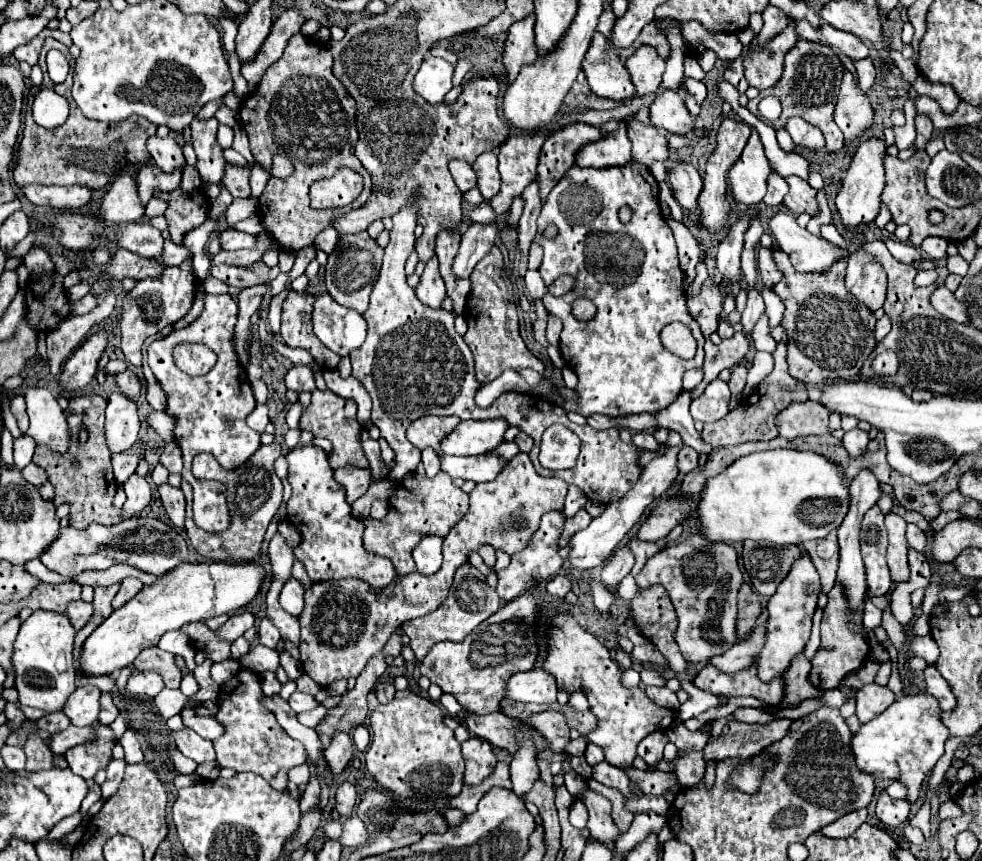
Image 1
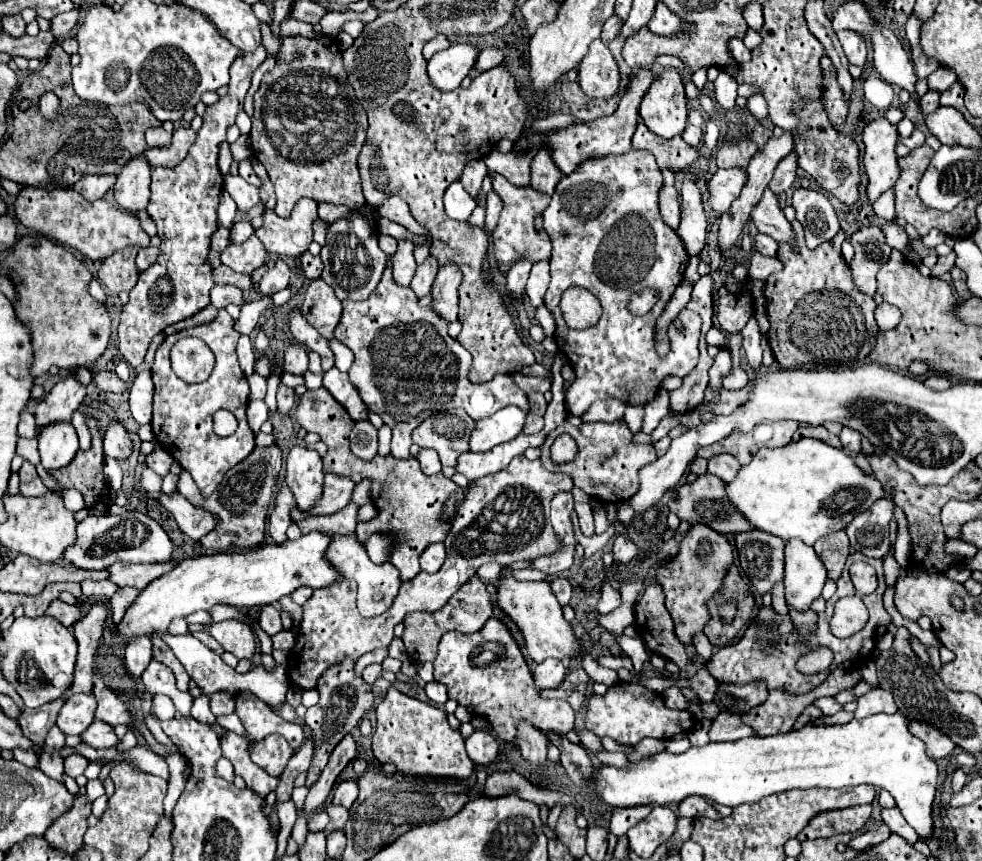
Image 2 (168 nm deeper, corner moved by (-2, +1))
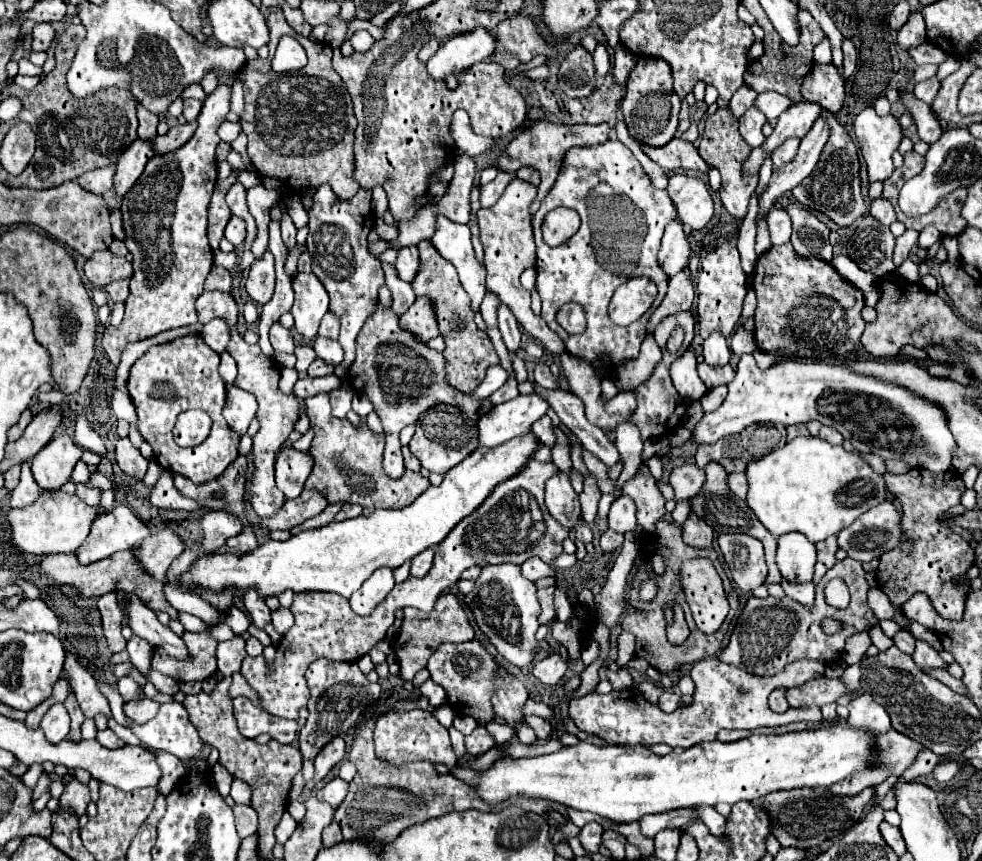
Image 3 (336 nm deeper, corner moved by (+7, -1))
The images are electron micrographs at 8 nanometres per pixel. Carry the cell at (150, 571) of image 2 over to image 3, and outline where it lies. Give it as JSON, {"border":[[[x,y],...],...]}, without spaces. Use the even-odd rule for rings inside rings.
{"border":[[[164,525],[158,533],[152,533],[146,543],[142,543],[136,551],[136,557],[146,573],[164,581],[164,575],[170,563],[186,549],[180,537],[172,531],[170,525]]]}

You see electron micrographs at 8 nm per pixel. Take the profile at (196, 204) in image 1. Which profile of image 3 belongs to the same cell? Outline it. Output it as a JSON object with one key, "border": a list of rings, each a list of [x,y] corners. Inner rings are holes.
{"border":[[[220,85],[206,97],[194,137],[172,153],[154,155],[134,187],[122,197],[124,243],[134,257],[134,275],[130,279],[130,295],[126,299],[122,323],[118,327],[106,327],[102,335],[104,351],[114,365],[120,363],[124,345],[198,321],[194,303],[204,291],[202,285],[214,259],[206,237],[206,215],[218,177],[214,151],[220,137],[216,135],[216,129],[226,121],[228,111],[230,85]]]}

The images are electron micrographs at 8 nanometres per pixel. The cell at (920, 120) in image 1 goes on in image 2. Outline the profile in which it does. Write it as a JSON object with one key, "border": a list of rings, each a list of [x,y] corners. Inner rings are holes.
{"border":[[[927,91],[921,99],[919,99],[919,111],[925,117],[927,113],[933,113],[939,107],[939,93],[937,91]]]}

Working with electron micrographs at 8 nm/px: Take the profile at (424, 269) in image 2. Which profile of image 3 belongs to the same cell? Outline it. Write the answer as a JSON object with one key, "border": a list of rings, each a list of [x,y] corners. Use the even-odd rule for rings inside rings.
{"border":[[[410,245],[410,247],[402,247],[398,249],[398,257],[396,257],[396,263],[394,267],[398,269],[398,277],[402,281],[408,281],[416,277],[418,273],[418,247],[416,245]]]}

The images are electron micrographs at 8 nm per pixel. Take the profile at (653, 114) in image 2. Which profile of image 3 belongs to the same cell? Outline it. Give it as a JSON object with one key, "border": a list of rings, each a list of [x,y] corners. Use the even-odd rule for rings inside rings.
{"border":[[[638,57],[636,67],[626,79],[626,93],[620,101],[620,111],[628,127],[630,137],[650,147],[666,145],[678,129],[680,97],[672,87],[672,71],[664,59],[658,57]]]}

